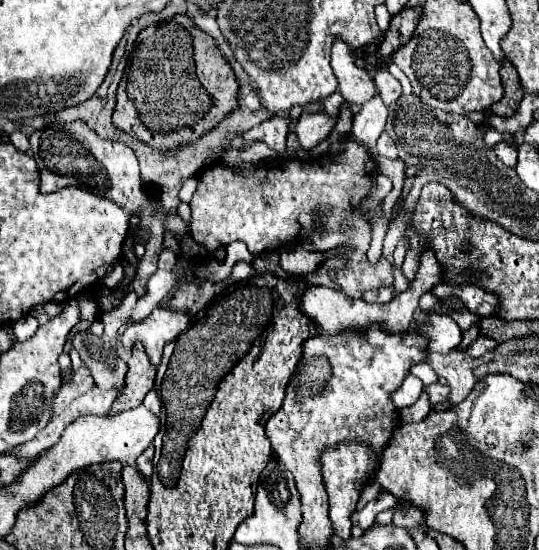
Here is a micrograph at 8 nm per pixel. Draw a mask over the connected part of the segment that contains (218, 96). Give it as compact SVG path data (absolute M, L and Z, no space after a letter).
M193 26L193 60L195 60L195 72L199 82L205 86L205 90L213 96L213 102L209 102L209 110L205 114L205 118L201 118L201 122L193 122L193 126L185 126L185 130L177 130L177 144L169 144L169 148L159 148L159 150L171 150L171 148L179 148L187 142L197 140L199 136L203 136L207 130L215 128L217 122L221 122L221 118L225 114L229 114L233 108L239 106L237 100L237 92L239 92L239 82L237 76L233 72L233 68L229 66L229 62L223 58L221 50L217 48L217 42L213 36L209 36L207 32L199 30L197 26Z

